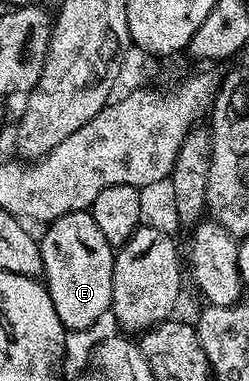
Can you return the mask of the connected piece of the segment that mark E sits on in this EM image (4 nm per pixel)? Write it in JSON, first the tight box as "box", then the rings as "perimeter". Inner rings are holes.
{"box":[39,212,114,330],"perimeter":[[[91,212],[62,215],[39,238],[44,271],[43,284],[62,319],[65,330],[88,329],[112,307],[112,258],[114,247],[102,235]]]}

